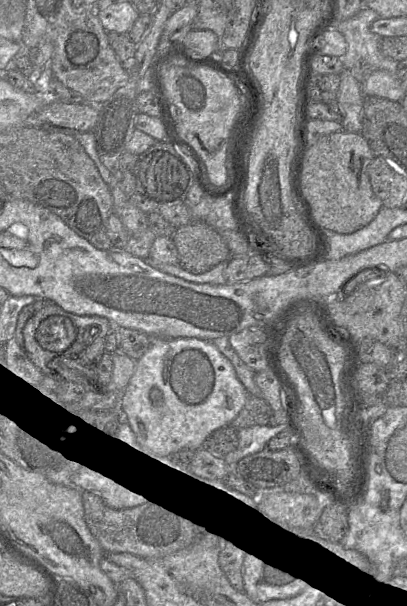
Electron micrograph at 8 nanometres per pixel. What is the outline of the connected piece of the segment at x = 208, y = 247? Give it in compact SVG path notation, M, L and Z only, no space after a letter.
M200 220L178 227L172 240L178 251L179 265L194 274L205 273L231 257L218 231Z

